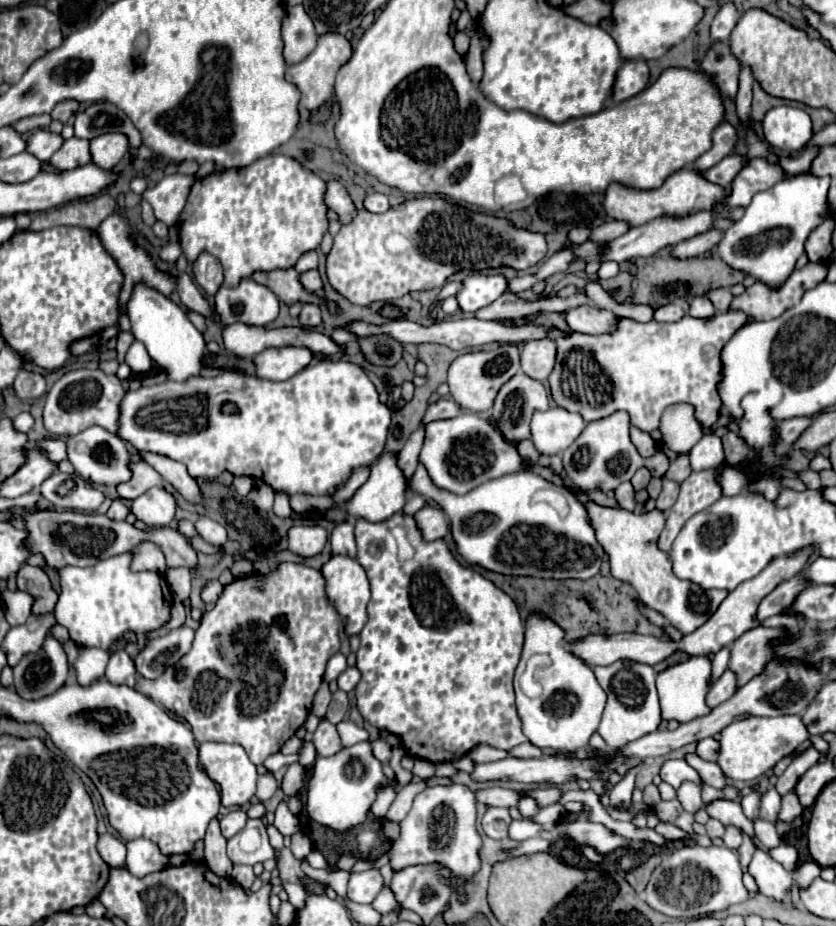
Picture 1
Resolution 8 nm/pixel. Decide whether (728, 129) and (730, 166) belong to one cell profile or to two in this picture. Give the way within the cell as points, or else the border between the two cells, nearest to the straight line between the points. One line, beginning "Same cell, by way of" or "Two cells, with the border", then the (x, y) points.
Two cells, with the border (700, 173), (715, 166), (726, 156), (733, 155)

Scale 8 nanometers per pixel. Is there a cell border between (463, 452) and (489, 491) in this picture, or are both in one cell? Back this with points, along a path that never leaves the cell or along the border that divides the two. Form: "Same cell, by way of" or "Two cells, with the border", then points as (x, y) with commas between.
Two cells, with the border (440, 488), (454, 494), (464, 495), (480, 486), (480, 484), (484, 484), (484, 482), (523, 470)

